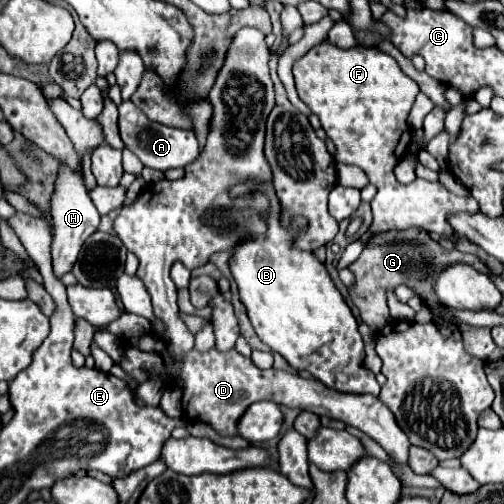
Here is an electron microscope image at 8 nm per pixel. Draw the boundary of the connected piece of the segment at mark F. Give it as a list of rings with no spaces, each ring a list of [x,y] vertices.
[[[329,41],[315,45],[309,49],[295,65],[293,65],[293,75],[295,75],[295,85],[299,99],[319,117],[321,127],[325,129],[327,137],[335,143],[335,159],[345,165],[357,165],[365,171],[369,177],[369,183],[377,187],[377,195],[371,201],[373,207],[373,225],[371,231],[385,231],[385,229],[407,229],[407,227],[421,227],[429,233],[439,233],[439,235],[451,235],[453,231],[449,229],[449,223],[445,217],[453,211],[469,209],[477,211],[479,205],[473,197],[457,197],[449,193],[440,182],[430,182],[417,178],[416,182],[403,185],[397,181],[393,169],[395,165],[409,153],[411,141],[413,141],[413,131],[407,123],[407,115],[413,107],[413,101],[419,93],[419,85],[407,77],[399,63],[387,55],[381,49],[361,49],[361,47],[351,47],[351,49],[341,49]]]

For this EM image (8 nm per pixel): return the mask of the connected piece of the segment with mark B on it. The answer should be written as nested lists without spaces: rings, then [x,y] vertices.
[[[253,183],[235,185],[231,197],[255,191],[261,191],[271,199],[267,235],[247,239],[231,255],[231,273],[255,333],[271,347],[271,351],[283,355],[295,371],[309,371],[329,389],[379,395],[379,383],[375,381],[373,371],[363,365],[363,339],[349,305],[333,285],[325,265],[313,253],[291,247],[295,233],[305,227],[305,219],[295,217],[289,231],[279,225],[279,201],[271,183],[263,183],[261,187]]]

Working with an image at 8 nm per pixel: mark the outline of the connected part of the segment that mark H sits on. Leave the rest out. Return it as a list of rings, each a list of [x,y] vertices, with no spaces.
[[[59,161],[55,191],[51,195],[51,217],[53,217],[51,253],[53,253],[53,271],[57,277],[71,271],[73,261],[77,261],[81,245],[99,227],[99,213],[97,213],[97,209],[95,209],[95,205],[93,205],[93,201],[85,189],[85,183],[81,177],[83,177],[81,169],[71,169],[67,163],[63,165]]]

